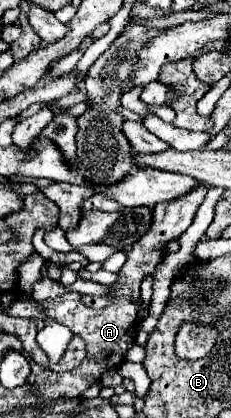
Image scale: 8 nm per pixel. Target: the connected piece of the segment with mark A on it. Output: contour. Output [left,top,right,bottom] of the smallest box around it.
[28,185,208,401]

